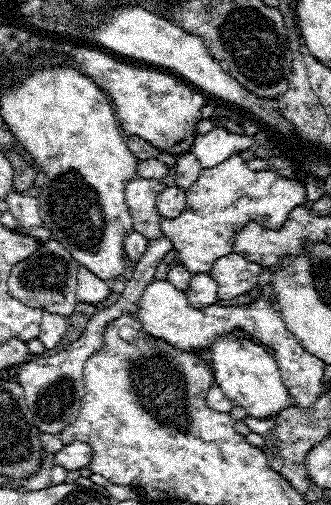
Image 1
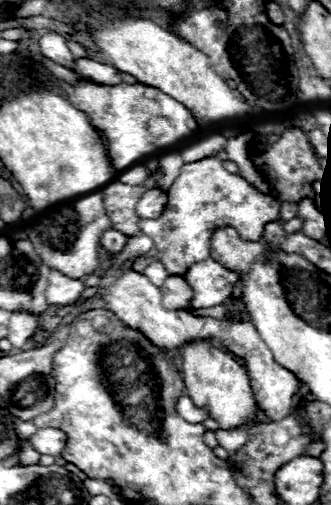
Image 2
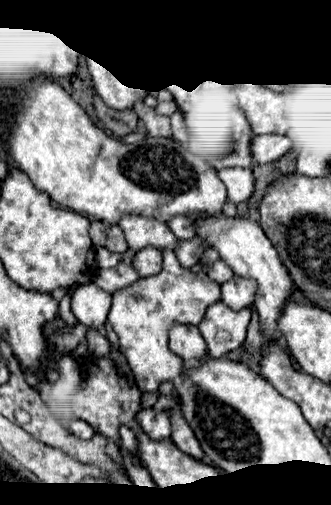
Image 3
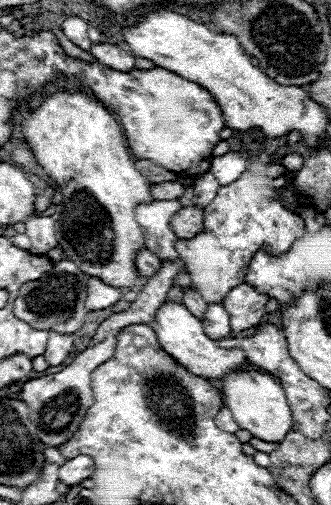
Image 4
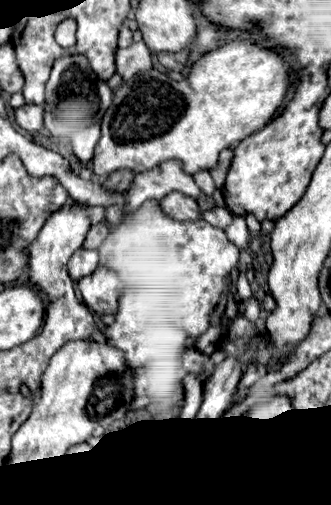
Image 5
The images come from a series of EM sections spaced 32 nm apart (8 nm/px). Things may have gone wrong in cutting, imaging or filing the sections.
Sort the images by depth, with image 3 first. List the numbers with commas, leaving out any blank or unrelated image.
3, 2, 1, 4, 5

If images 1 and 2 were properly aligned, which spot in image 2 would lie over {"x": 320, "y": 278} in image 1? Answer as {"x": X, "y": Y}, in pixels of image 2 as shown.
{"x": 293, "y": 290}

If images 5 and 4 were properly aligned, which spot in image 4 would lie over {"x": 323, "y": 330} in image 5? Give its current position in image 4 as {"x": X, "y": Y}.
{"x": 328, "y": 91}

